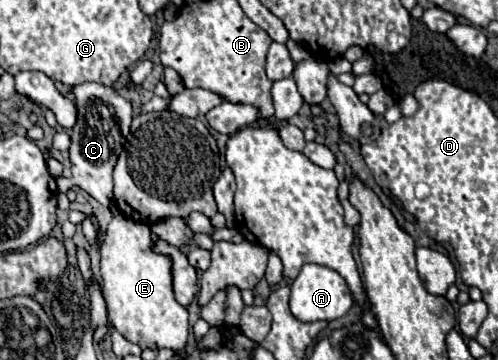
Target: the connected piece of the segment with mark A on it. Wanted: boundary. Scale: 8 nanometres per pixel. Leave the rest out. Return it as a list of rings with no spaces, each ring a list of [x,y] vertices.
[[[306,264],[298,278],[292,282],[290,286],[292,294],[290,294],[290,312],[296,320],[300,322],[316,322],[316,320],[336,320],[336,318],[342,318],[354,304],[354,298],[352,298],[352,292],[348,290],[344,278],[326,268],[326,266],[318,266],[318,264]]]

